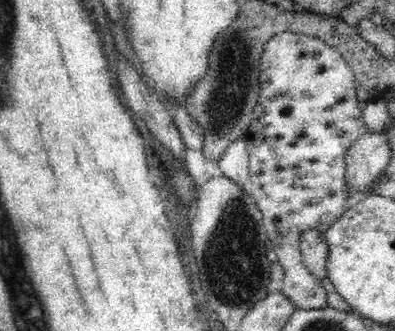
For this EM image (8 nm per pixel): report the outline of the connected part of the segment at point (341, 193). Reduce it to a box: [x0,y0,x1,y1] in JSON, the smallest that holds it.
[245,32,364,309]

